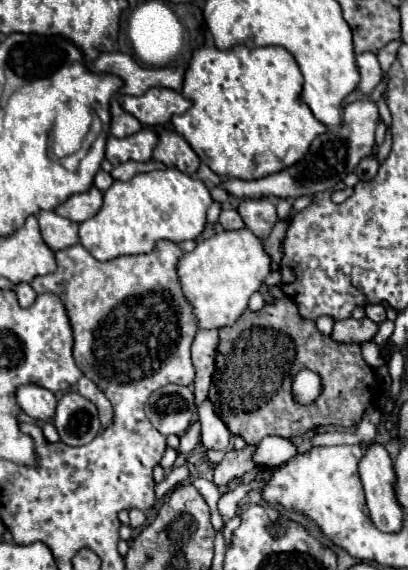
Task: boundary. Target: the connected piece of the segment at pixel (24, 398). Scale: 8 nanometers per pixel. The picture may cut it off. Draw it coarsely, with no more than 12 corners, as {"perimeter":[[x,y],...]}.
{"perimeter":[[22,385],[18,405],[36,421],[52,421],[56,395],[40,385]]}

